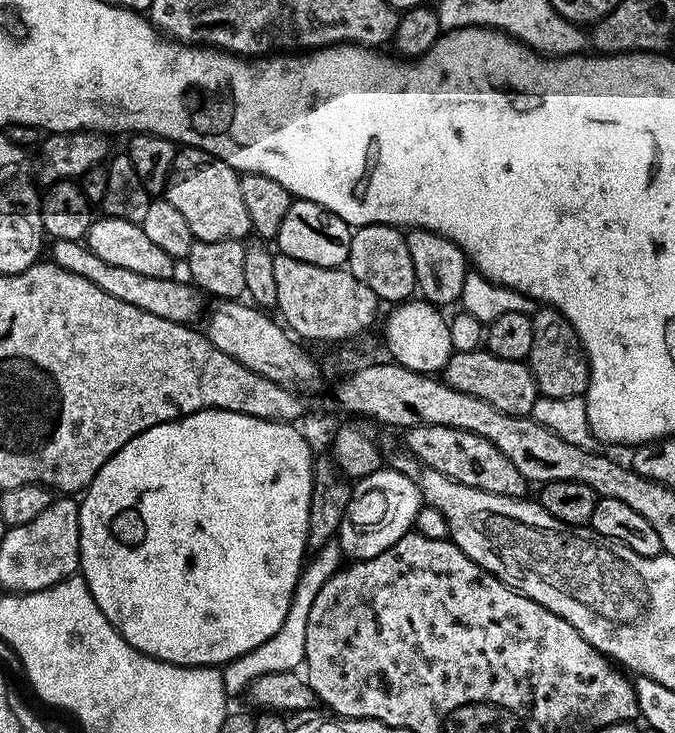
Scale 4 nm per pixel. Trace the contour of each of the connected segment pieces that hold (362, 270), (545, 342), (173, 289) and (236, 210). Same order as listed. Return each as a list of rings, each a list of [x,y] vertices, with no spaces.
[[[371,224],[353,231],[346,271],[354,274],[358,282],[370,286],[370,290],[374,290],[377,301],[380,302],[403,302],[417,291],[414,262],[410,262],[406,235],[401,229],[391,228],[388,224]]]
[[[541,307],[532,317],[534,346],[526,361],[531,368],[541,396],[550,398],[574,398],[584,396],[588,391],[588,357],[580,345],[574,326],[557,308]]]
[[[52,240],[50,252],[51,248],[51,263],[62,266],[62,270],[70,270],[70,274],[79,274],[81,278],[86,278],[86,282],[94,282],[94,286],[98,286],[98,290],[106,290],[106,294],[114,294],[114,298],[119,298],[122,302],[130,302],[130,306],[138,306],[138,310],[146,310],[146,314],[158,314],[158,318],[166,318],[170,322],[186,325],[191,325],[193,322],[196,322],[192,320],[198,319],[200,315],[201,319],[205,315],[205,293],[183,279],[180,281],[180,278],[171,280],[166,278],[149,278],[146,274],[138,274],[134,270],[126,270],[123,266],[114,266],[111,262],[105,262],[104,259],[98,258],[98,254],[90,251],[84,240]]]
[[[181,147],[174,158],[174,166],[170,170],[166,198],[170,202],[170,206],[175,206],[181,212],[182,218],[186,218],[196,240],[202,242],[243,241],[244,235],[249,235],[252,232],[252,223],[250,222],[250,214],[246,214],[246,201],[242,198],[240,178],[241,173],[226,166],[226,162],[222,162],[197,148]]]

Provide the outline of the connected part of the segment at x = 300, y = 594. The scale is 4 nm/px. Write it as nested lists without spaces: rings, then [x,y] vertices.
[[[333,540],[327,543],[322,550],[313,553],[311,560],[304,566],[300,578],[295,586],[295,594],[292,596],[290,610],[278,634],[274,634],[261,646],[255,647],[249,654],[240,655],[223,667],[224,691],[229,697],[240,697],[247,691],[251,681],[256,681],[262,674],[284,673],[299,669],[304,664],[306,650],[306,627],[310,618],[310,609],[314,606],[314,600],[318,591],[339,572],[344,564],[344,555],[339,541]]]

